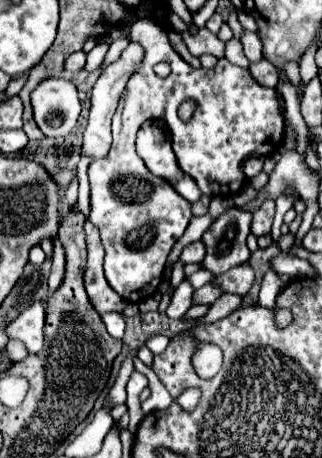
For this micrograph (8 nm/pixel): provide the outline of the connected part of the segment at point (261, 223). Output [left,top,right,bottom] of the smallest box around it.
[251,200,275,238]

